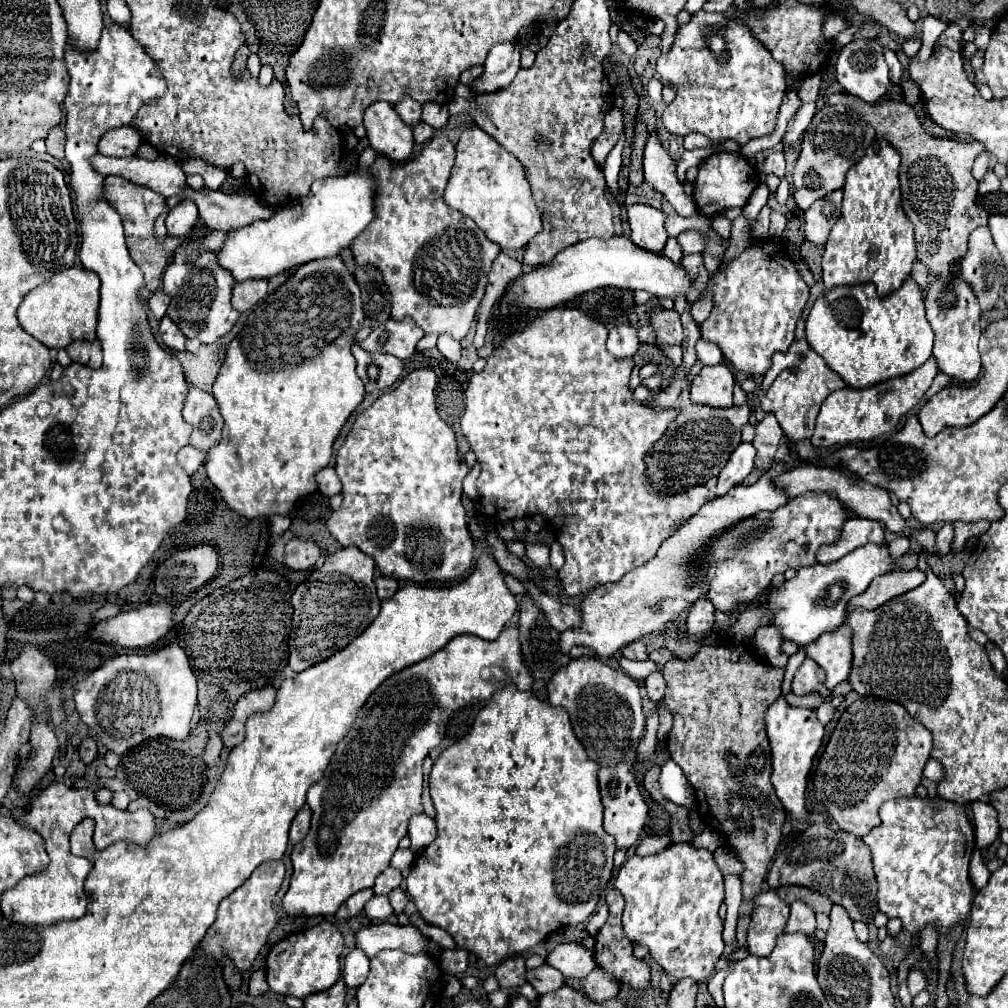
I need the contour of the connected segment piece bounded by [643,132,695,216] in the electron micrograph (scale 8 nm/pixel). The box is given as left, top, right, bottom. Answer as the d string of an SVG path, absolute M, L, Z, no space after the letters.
M651 132L647 138L643 154L643 174L645 182L651 184L655 190L659 190L673 204L677 214L691 216L695 212L695 202L691 202L685 196L683 186L675 174L675 162L663 148L657 132Z

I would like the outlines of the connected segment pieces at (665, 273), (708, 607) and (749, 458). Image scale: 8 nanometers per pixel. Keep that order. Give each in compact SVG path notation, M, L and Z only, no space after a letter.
M613 236L611 240L589 238L579 244L573 244L559 252L551 264L531 270L523 274L515 282L509 284L505 302L501 302L503 316L519 310L543 310L573 300L585 292L597 288L629 288L629 290L645 290L655 298L671 298L677 296L687 298L693 290L693 278L685 270L683 264L673 262L671 258L655 252L647 252L637 248L627 236Z
M699 598L689 610L689 616L687 616L687 622L685 622L685 634L697 636L697 638L711 634L713 616L715 616L713 604L705 598Z
M741 442L735 452L731 454L729 462L725 464L725 468L721 470L719 478L717 478L717 494L723 496L727 490L731 490L735 484L743 482L751 470L753 470L753 460L755 460L755 448L747 442Z

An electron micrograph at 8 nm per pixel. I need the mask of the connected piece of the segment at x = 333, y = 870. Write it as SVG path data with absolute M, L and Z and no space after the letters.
M505 626L497 640L487 642L477 636L455 636L445 648L425 658L423 662L397 672L387 678L361 708L349 734L339 742L325 776L313 784L307 792L307 804L313 812L309 834L293 846L293 876L287 894L283 896L281 910L285 918L295 920L301 916L333 916L339 906L355 892L371 888L375 878L389 866L391 856L397 850L399 840L407 834L407 820L413 814L421 814L421 790L423 790L423 758L439 746L445 736L449 716L471 702L489 700L493 692L517 682L513 672L519 666L519 690L533 688L533 676L523 664L521 640L517 626Z

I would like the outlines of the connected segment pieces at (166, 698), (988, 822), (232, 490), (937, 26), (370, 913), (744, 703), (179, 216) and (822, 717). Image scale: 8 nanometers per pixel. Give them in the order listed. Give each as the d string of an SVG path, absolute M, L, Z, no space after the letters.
M177 644L151 654L123 654L107 660L85 680L77 682L75 704L81 720L91 728L93 736L103 742L107 750L123 756L153 736L165 736L171 740L185 740L189 736L189 724L197 706L197 678L189 666L187 654Z
M977 800L971 804L971 812L975 818L975 840L979 848L987 848L993 840L997 840L1001 828L997 824L997 812L991 804Z
M335 256L335 258L325 258L325 260L313 260L307 262L305 266L299 266L275 292L271 292L249 316L245 328L237 334L237 338L233 338L233 342L227 348L225 354L225 362L217 374L217 380L213 384L213 398L219 404L221 410L221 418L225 422L223 426L223 440L219 446L211 448L207 452L205 458L205 470L209 480L219 488L219 492L223 494L225 502L229 504L231 510L235 510L237 514L245 516L245 518L257 518L257 516L271 516L271 514L289 514L293 504L303 498L305 494L311 494L317 490L317 482L315 482L315 472L319 472L321 468L325 468L331 462L331 448L333 442L339 434L339 430L343 428L343 424L347 422L347 418L351 416L351 412L361 404L363 396L365 396L365 388L363 382L359 380L355 368L355 358L351 354L351 344L355 342L355 334L357 330L363 326L363 304L361 304L361 292L359 286L353 278L353 274L347 270L345 262Z
M927 16L925 22L923 22L923 28L921 28L921 38L923 38L923 48L917 52L917 60L919 62L925 62L927 58L931 58L933 54L933 46L935 46L935 40L939 38L939 34L947 28L949 24L943 22L943 20L935 20L933 16Z
M373 896L365 904L365 916L369 920L387 920L391 914L393 914L393 908L391 908L387 896Z
M731 640L719 646L703 646L691 660L671 658L663 668L663 676L667 682L663 702L673 716L667 750L693 786L701 818L721 834L725 846L743 864L741 892L745 900L753 900L761 892L785 822L785 808L771 784L771 752L763 726L767 706L781 694L784 669L755 660L745 643Z
M183 200L175 208L171 208L167 214L167 220L165 220L167 236L175 236L175 238L185 240L197 222L199 222L199 216L197 216L195 202Z
M825 701L816 710L817 717L824 726L832 720L834 713L835 708L832 706L830 701Z

